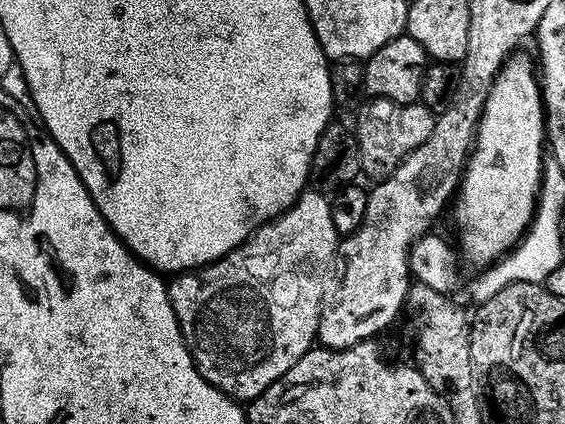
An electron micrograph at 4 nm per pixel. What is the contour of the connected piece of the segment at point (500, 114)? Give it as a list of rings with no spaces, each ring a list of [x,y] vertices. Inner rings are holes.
[[[514,53],[506,58],[501,65],[501,70],[498,71],[496,78],[493,80],[493,86],[489,89],[489,95],[485,100],[485,107],[481,112],[481,119],[477,125],[477,136],[473,144],[473,149],[470,153],[469,160],[465,164],[465,169],[461,176],[459,189],[455,194],[455,203],[453,214],[457,217],[457,234],[461,237],[460,253],[465,253],[473,262],[483,262],[482,264],[492,263],[494,260],[500,259],[502,256],[510,253],[516,247],[517,243],[525,237],[526,230],[529,229],[533,215],[537,208],[539,195],[541,193],[541,171],[544,170],[547,161],[547,111],[543,105],[543,86],[539,81],[538,71],[529,63],[529,58],[525,54]]]

